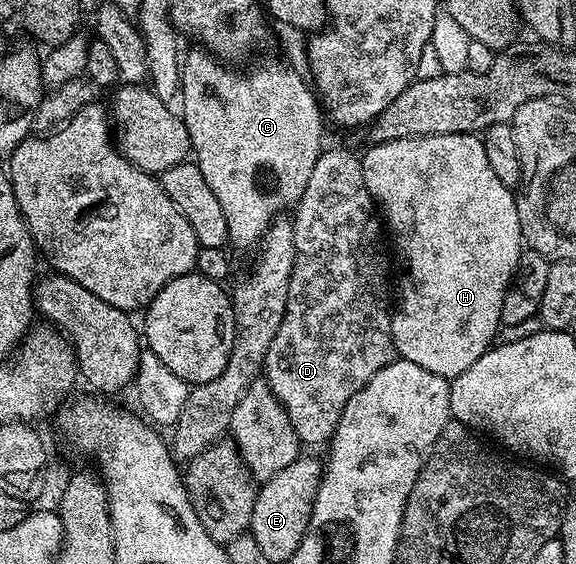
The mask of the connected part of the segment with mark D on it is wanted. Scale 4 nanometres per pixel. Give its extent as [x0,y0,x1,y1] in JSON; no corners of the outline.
[263,148,397,446]

